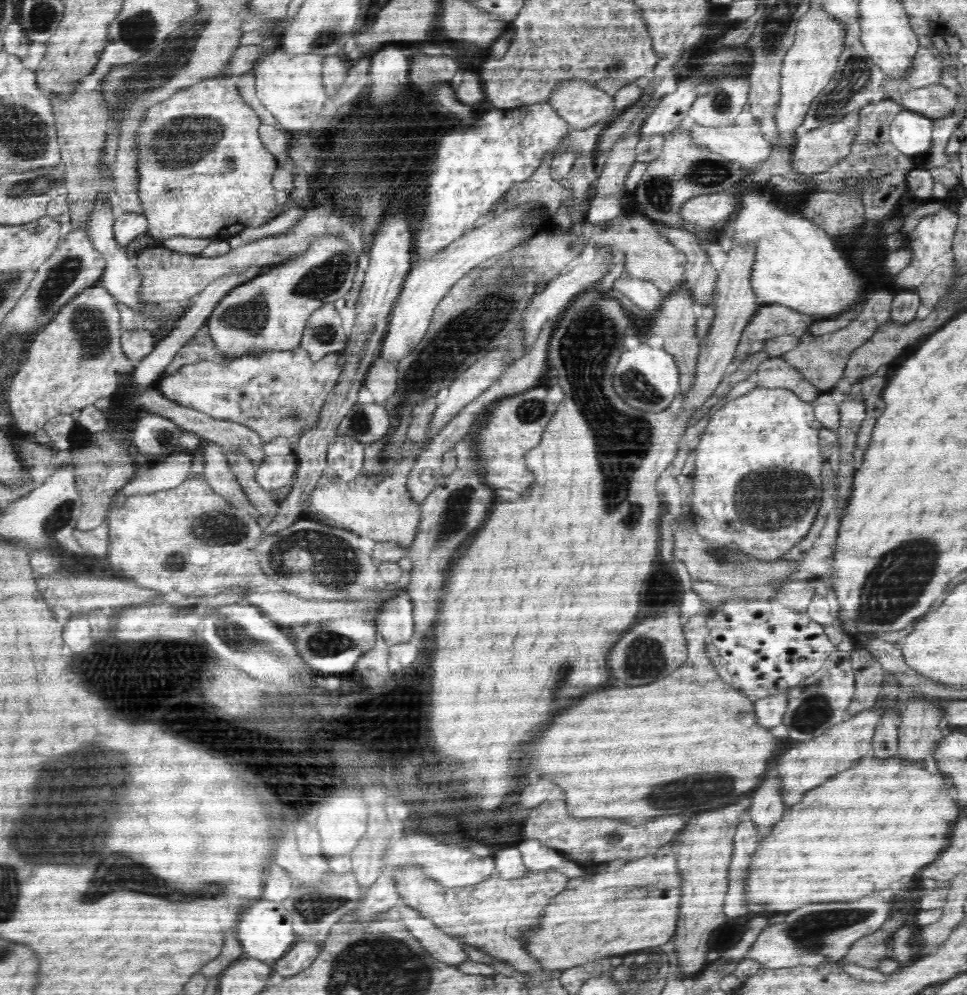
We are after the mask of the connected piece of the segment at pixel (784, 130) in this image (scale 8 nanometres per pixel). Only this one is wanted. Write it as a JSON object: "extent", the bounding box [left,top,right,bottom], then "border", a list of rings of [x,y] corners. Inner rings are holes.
{"extent":[774,5,844,144],"border":[[[812,5],[810,12],[800,18],[796,40],[792,48],[788,50],[784,62],[782,62],[782,78],[780,86],[782,96],[778,102],[778,108],[774,112],[774,120],[778,126],[778,144],[792,144],[798,126],[802,126],[804,116],[812,104],[812,100],[826,88],[832,80],[832,76],[838,68],[838,59],[844,50],[844,30],[842,24],[832,20],[820,7]]]}

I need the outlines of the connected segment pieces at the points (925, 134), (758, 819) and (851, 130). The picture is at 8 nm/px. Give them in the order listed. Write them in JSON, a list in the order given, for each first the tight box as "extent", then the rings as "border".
[{"extent":[889,108,933,158],"border":[[[903,108],[894,117],[890,125],[889,135],[895,150],[900,151],[904,157],[915,158],[920,154],[928,154],[933,140],[933,119],[926,118],[916,110]]]},{"extent":[748,776,786,836],"border":[[[768,776],[762,780],[760,788],[754,792],[752,806],[749,806],[748,812],[758,826],[760,834],[766,836],[770,834],[772,826],[784,816],[786,804],[782,800],[782,782],[778,776]]]},{"extent":[792,110,859,176],"border":[[[852,110],[838,122],[826,124],[820,128],[806,131],[802,138],[796,140],[796,148],[792,154],[792,168],[797,176],[812,176],[830,171],[830,168],[851,153],[851,147],[858,132],[859,110]]]}]

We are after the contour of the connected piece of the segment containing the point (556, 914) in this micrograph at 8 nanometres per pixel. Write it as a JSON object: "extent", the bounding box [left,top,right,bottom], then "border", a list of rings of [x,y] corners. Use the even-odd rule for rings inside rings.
{"extent":[526,844,680,972],"border":[[[666,844],[654,856],[627,862],[614,872],[570,880],[568,888],[544,908],[538,930],[526,934],[528,952],[544,970],[552,972],[666,944],[676,930],[680,882],[674,844]]]}

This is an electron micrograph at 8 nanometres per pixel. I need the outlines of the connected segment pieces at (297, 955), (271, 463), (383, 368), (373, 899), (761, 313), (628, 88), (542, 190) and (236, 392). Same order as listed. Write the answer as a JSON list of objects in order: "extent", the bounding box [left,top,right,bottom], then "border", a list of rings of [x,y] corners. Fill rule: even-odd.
[{"extent":[274,939,322,976],"border":[[[310,939],[298,941],[296,946],[292,946],[285,956],[276,962],[274,972],[282,976],[294,976],[306,970],[319,956],[321,947],[322,943],[318,941]]]},{"extent":[256,456,296,492],"border":[[[270,456],[256,468],[256,482],[270,492],[292,482],[296,474],[296,462],[292,456]]]},{"extent":[365,360,398,403],"border":[[[379,360],[370,365],[366,374],[365,386],[372,393],[376,403],[384,403],[396,392],[396,379],[398,374],[397,363]]]},{"extent":[356,874,398,922],"border":[[[382,874],[370,888],[368,896],[362,902],[362,908],[356,910],[358,918],[362,918],[364,922],[370,922],[372,918],[376,918],[378,914],[390,910],[392,906],[398,906],[398,890],[396,890],[396,882],[392,876]]]},{"extent":[728,305,821,370],"border":[[[762,305],[750,319],[741,334],[741,339],[735,353],[735,358],[728,370],[738,369],[747,360],[751,347],[759,341],[766,341],[780,335],[802,337],[808,331],[808,326],[821,317],[804,315],[784,305]]]},{"extent":[548,79,646,130],"border":[[[568,79],[560,81],[555,89],[549,94],[548,103],[572,128],[572,130],[584,130],[598,124],[602,118],[609,120],[621,115],[631,104],[640,101],[646,94],[646,89],[640,88],[637,84],[628,83],[612,96],[600,88],[586,83],[584,79]]]},{"extent":[473,157,568,228],"border":[[[547,157],[528,180],[518,182],[509,188],[503,201],[499,205],[494,205],[488,214],[480,216],[473,226],[478,228],[478,226],[486,224],[488,220],[492,220],[495,215],[526,203],[545,204],[546,212],[550,217],[553,216],[560,207],[560,203],[567,200],[568,190],[556,180],[552,180],[551,162],[552,158]]]},{"extent":[159,347,343,444],"border":[[[300,347],[288,350],[288,352],[262,352],[262,354],[256,354],[256,350],[254,350],[254,352],[250,352],[250,356],[242,356],[242,358],[234,358],[234,360],[226,358],[224,352],[222,355],[222,360],[219,362],[203,361],[186,364],[179,372],[172,375],[166,374],[160,381],[159,391],[168,400],[208,414],[212,418],[240,422],[256,431],[266,444],[278,436],[290,438],[294,434],[302,434],[304,428],[310,428],[312,424],[316,424],[326,398],[335,388],[338,376],[343,370],[343,366],[338,364],[340,353],[328,354],[318,362],[314,362]],[[260,424],[266,424],[266,432],[262,432]]]}]

